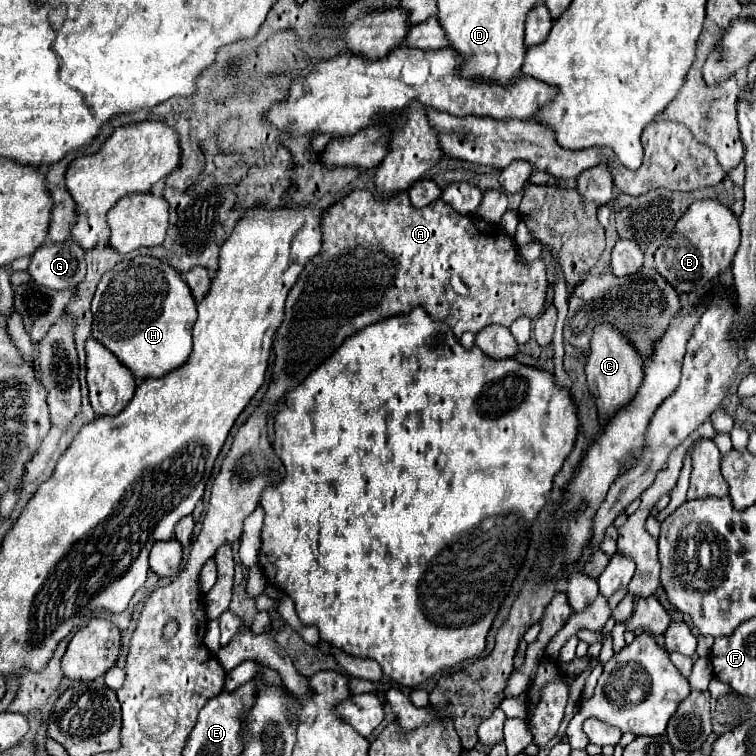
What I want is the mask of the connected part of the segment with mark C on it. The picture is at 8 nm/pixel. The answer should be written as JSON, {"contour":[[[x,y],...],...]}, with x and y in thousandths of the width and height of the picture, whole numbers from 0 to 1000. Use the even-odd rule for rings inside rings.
{"contour":[[[791,429],[780,450],[780,466],[775,474],[775,497],[783,526],[791,537],[794,558],[802,558],[817,540],[831,534],[849,508],[849,471],[844,468],[841,458],[812,434],[812,429]]]}

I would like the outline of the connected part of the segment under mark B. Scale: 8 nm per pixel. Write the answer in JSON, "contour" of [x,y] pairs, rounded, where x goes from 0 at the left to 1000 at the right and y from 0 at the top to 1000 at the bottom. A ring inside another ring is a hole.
{"contour":[[[923,265],[913,270],[905,286],[894,294],[892,307],[876,320],[865,336],[870,362],[897,386],[923,386],[934,373],[960,357],[979,323],[976,288],[950,265]]]}

